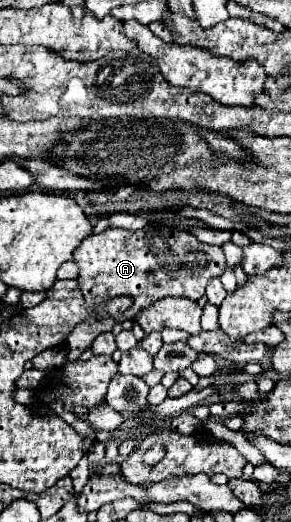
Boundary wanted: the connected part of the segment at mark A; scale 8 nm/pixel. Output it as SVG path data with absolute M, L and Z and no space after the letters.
M150 226L144 230L122 230L122 228L108 228L102 234L92 234L88 236L78 250L74 252L74 262L80 268L80 276L78 276L78 284L82 288L82 294L86 296L86 306L96 310L100 304L110 302L116 296L130 296L132 298L132 306L122 312L122 316L98 316L98 314L90 314L86 320L82 320L78 326L74 326L74 330L68 336L68 362L74 362L80 358L80 354L84 350L90 348L90 344L94 342L94 338L102 332L110 332L114 324L124 322L124 320L132 320L142 308L146 308L148 304L166 298L166 296L184 296L190 298L194 302L198 302L204 296L206 284L210 278L218 278L222 276L222 272L226 270L226 258L220 246L210 246L210 244L202 244L196 236L192 236L192 232L188 230L180 230L180 228L168 228L168 226Z

